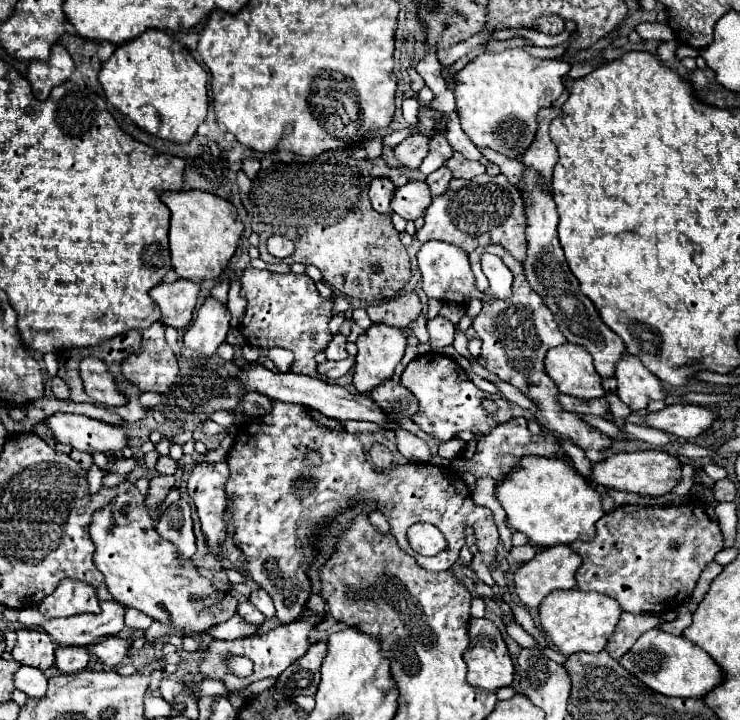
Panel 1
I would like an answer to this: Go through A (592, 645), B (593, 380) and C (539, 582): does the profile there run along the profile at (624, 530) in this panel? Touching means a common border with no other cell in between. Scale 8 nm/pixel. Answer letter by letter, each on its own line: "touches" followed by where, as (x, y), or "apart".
A: touches (603, 594)
B: apart
C: touches (579, 567)

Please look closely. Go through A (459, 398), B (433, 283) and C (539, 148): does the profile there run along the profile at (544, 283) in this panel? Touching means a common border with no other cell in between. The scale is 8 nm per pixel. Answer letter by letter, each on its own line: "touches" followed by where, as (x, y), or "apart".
A: apart
B: apart
C: touches (539, 174)

